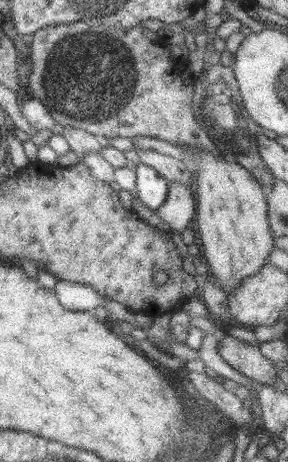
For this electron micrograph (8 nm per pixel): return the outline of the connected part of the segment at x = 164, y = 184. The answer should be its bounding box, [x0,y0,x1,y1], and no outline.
[136,163,170,210]

